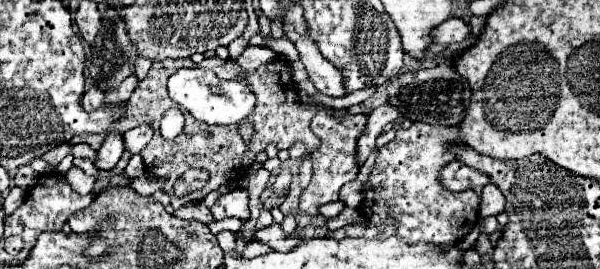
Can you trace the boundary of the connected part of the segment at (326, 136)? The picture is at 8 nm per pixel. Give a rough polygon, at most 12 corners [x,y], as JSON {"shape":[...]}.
{"shape":[[324,106],[310,130],[312,180],[300,208],[316,216],[358,176],[366,114]]}

